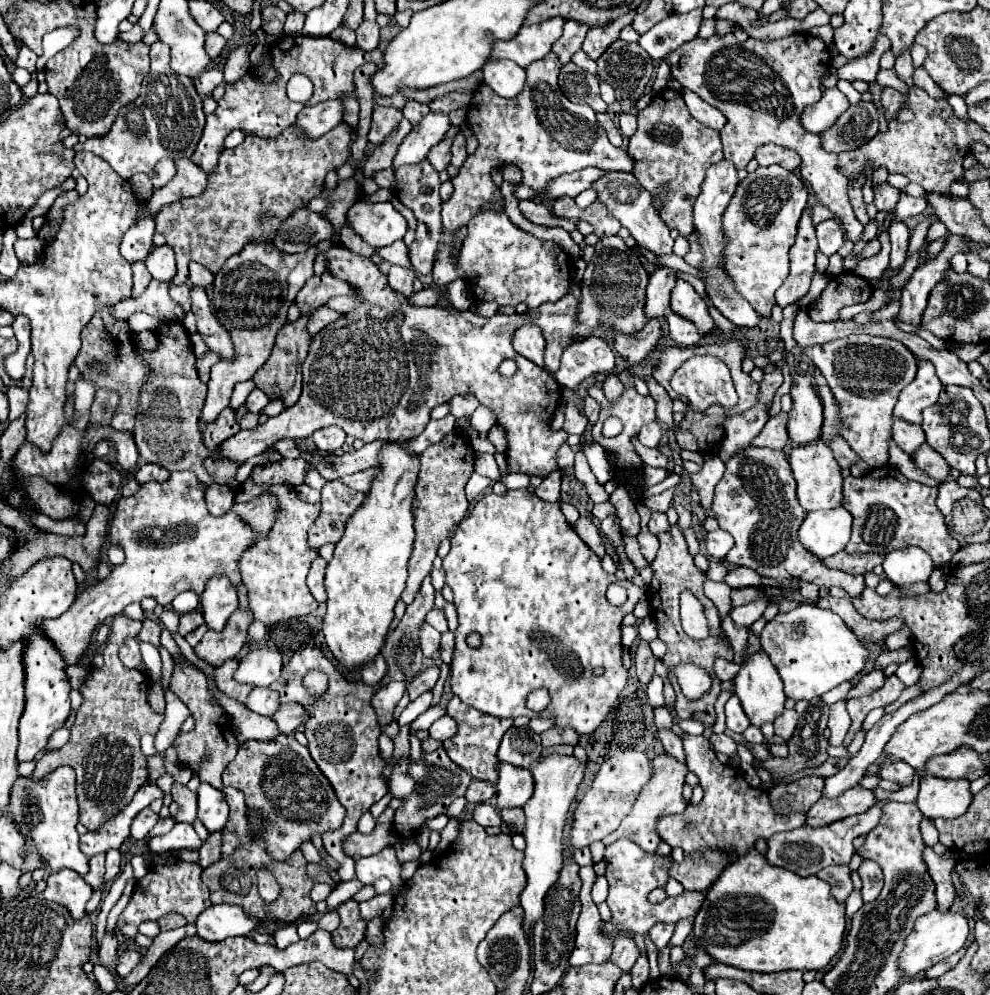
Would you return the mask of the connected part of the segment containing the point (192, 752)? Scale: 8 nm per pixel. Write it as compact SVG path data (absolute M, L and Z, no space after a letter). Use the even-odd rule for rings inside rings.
M189 666L189 668L175 668L173 670L173 676L171 676L171 690L187 704L187 708L191 710L191 716L195 720L195 728L191 732L181 732L181 738L175 738L175 744L173 748L177 750L179 754L179 762L181 764L187 764L187 766L197 766L197 762L203 758L203 756L211 756L209 764L205 766L199 766L199 780L205 782L205 784L211 784L213 788L217 790L223 790L223 782L221 782L221 772L225 770L227 762L231 762L239 750L239 742L235 738L235 732L233 732L233 726L229 722L229 716L227 712L211 702L211 694L209 694L209 688L207 688L207 676ZM231 732L231 740L225 738L225 734Z

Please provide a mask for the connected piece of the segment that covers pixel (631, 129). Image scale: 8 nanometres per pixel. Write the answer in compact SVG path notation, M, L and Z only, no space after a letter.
M621 114L621 118L619 118L619 130L625 136L633 136L635 134L635 124L637 124L637 118L633 114Z

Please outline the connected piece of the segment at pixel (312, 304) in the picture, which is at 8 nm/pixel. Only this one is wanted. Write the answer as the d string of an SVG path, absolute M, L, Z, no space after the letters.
M325 270L321 276L311 276L305 282L295 302L299 304L301 312L309 312L323 306L329 298L335 298L335 296L355 296L355 288L351 288L351 284L347 284L345 280L339 280L337 276L331 276L331 272Z

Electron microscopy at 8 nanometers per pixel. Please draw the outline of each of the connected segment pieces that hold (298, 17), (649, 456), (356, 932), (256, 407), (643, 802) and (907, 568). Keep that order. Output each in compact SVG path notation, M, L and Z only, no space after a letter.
M293 10L287 14L287 22L285 22L285 34L287 36L301 36L303 30L303 22L305 22L305 14Z
M633 436L633 438L631 438L631 442L633 442L635 452L641 456L643 464L649 464L649 466L667 466L667 458L665 458L657 448L655 448L655 450L645 448L643 444L639 444L637 436Z
M347 900L339 904L337 914L341 918L341 924L331 932L333 944L337 948L355 948L365 938L367 924L359 916L359 904L355 900Z
M255 388L255 390L249 394L247 402L245 402L245 406L249 408L249 412L255 412L255 414L259 414L267 404L269 404L269 398L267 398L259 388Z
M661 754L661 756L655 756L653 758L653 778L643 786L631 814L621 822L621 826L609 834L607 838L603 838L605 844L613 844L615 840L621 840L621 838L627 838L635 844L639 844L645 852L653 854L661 842L661 838L657 836L655 832L655 818L661 816L661 814L679 814L685 810L687 806L687 800L683 798L681 790L683 790L683 784L685 784L685 776L687 776L687 764L685 762L679 762L679 760L673 760L673 756L667 756L667 754Z
M909 546L909 548L887 554L883 562L883 570L885 570L885 576L895 586L907 586L917 582L927 582L935 566L931 556L927 556L923 548Z

